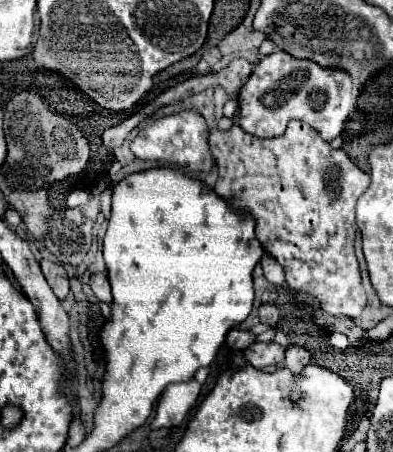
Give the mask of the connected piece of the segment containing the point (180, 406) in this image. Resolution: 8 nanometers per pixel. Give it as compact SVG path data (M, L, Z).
M196 380L168 384L158 398L156 414L150 430L178 426L188 414L188 410L194 406L198 394L200 394L200 384Z

